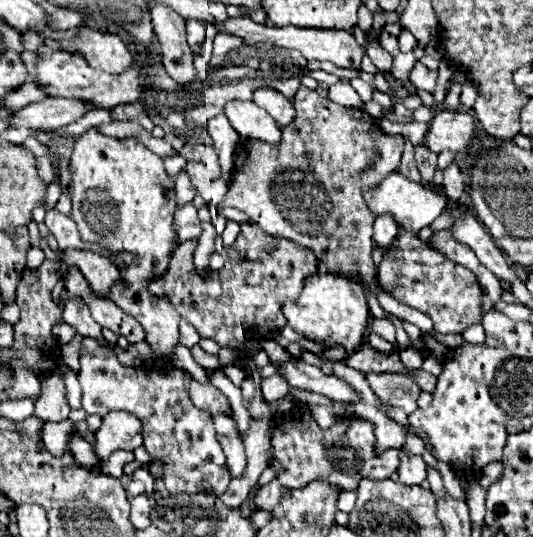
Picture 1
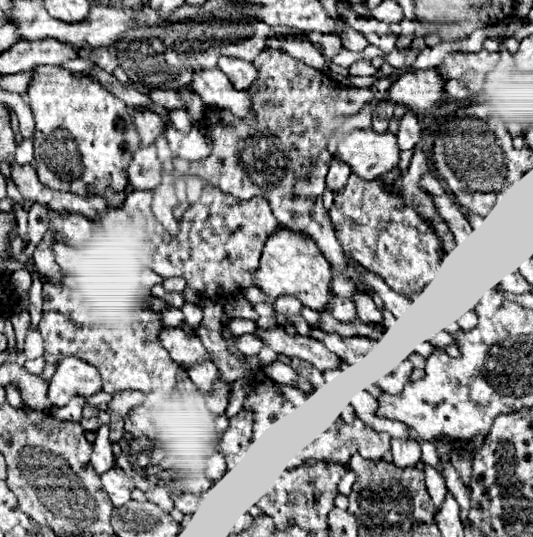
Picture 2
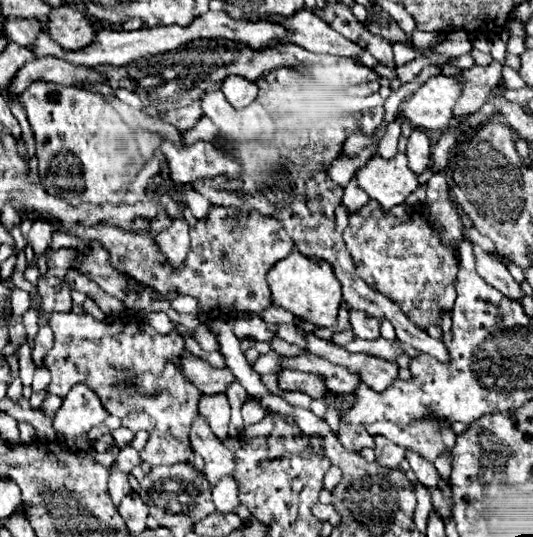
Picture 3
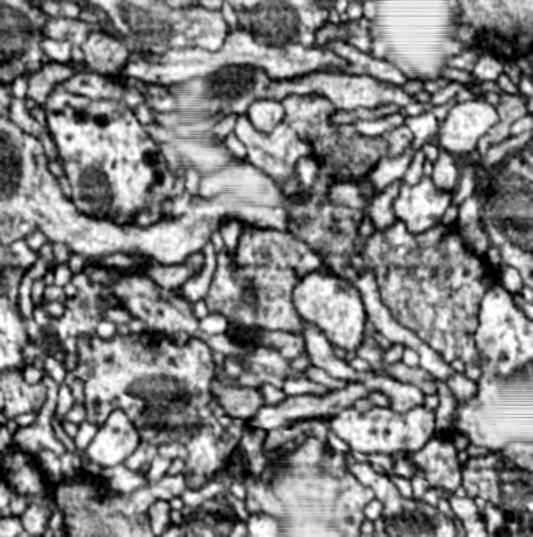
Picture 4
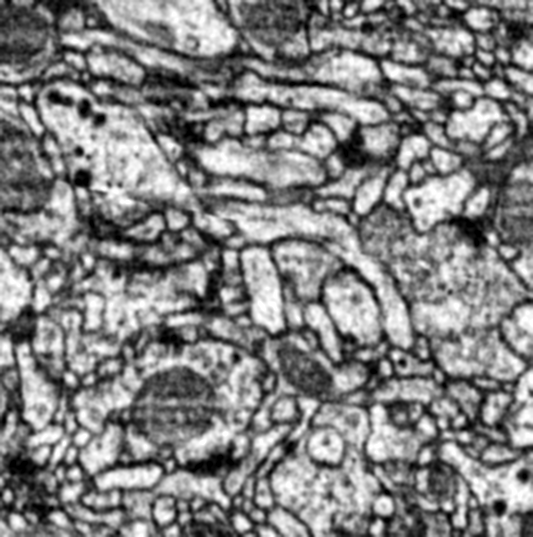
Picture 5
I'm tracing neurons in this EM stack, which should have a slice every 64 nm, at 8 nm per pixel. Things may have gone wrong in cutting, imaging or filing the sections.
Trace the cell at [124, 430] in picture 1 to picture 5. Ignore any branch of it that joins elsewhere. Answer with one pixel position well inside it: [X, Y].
[102, 452]

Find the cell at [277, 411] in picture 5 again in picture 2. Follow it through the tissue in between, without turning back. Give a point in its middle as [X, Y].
[185, 349]

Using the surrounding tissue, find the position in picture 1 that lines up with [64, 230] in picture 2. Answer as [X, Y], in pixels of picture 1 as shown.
[101, 282]

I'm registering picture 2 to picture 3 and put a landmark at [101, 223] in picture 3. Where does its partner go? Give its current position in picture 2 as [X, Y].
[99, 202]

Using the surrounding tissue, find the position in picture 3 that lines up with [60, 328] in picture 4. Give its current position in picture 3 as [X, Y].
[38, 311]

